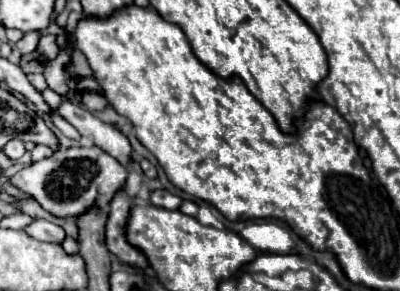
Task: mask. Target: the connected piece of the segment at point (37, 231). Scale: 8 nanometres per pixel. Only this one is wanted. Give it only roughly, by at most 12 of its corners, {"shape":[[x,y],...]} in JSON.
{"shape":[[36,219],[24,229],[46,243],[62,243],[66,233],[60,225]]}

